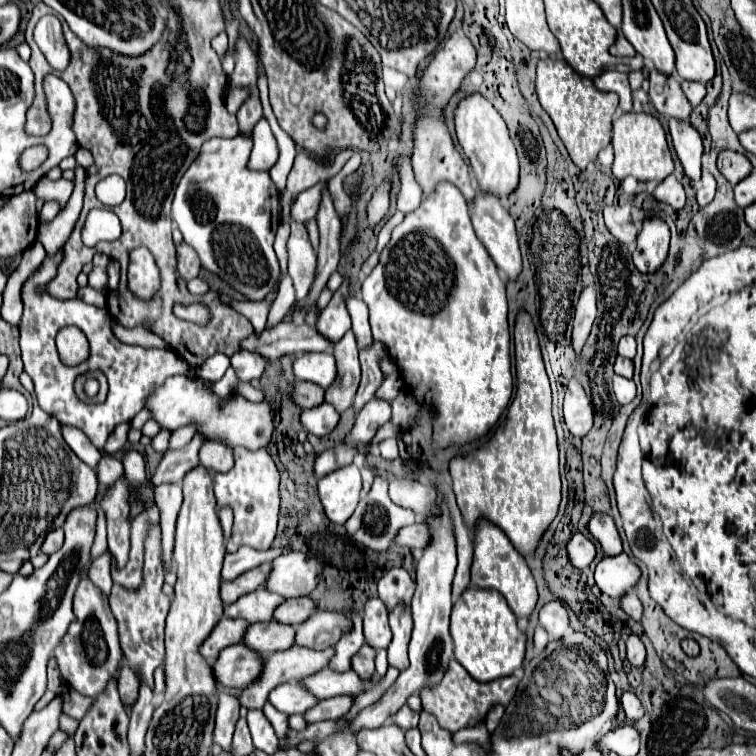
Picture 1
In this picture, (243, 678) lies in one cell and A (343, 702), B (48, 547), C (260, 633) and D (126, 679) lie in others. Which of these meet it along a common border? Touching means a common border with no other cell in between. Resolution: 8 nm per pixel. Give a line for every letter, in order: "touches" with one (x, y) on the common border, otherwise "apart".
A: apart
B: apart
C: touches (251, 649)
D: apart

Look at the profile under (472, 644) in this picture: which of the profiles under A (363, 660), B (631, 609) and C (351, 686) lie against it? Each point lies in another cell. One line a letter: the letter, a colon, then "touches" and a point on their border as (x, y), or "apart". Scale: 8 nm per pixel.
A: apart
B: apart
C: apart

